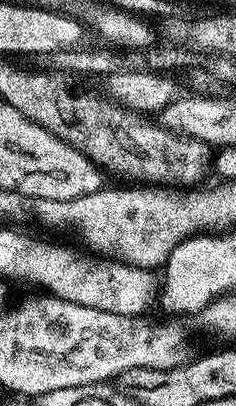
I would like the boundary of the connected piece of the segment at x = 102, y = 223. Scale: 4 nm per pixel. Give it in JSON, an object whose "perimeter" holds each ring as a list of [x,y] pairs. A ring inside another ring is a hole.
{"perimeter":[[[103,186],[98,192],[84,194],[82,197],[67,201],[35,199],[29,206],[30,212],[46,228],[55,228],[58,232],[71,232],[87,244],[91,253],[102,258],[116,260],[120,264],[129,264],[132,268],[158,270],[165,265],[176,246],[194,237],[191,232],[178,232],[178,220],[182,220],[182,199],[185,193],[170,186],[122,186],[126,188],[109,188]],[[87,212],[90,217],[85,220],[82,215]]]}

